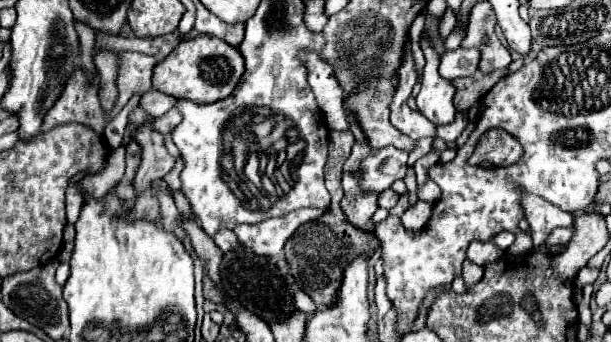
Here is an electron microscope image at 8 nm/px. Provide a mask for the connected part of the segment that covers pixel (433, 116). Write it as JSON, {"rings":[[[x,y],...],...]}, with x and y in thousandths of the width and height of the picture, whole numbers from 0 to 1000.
{"rings":[[[699,94],[689,99],[689,146],[696,164],[696,193],[692,193],[692,222],[689,222],[689,269],[682,281],[682,310],[689,333],[696,333],[705,357],[712,363],[735,363],[745,351],[745,310],[741,310],[741,281],[745,281],[745,251],[738,234],[728,234],[718,222],[718,181],[722,158],[709,140],[705,111]]]}

